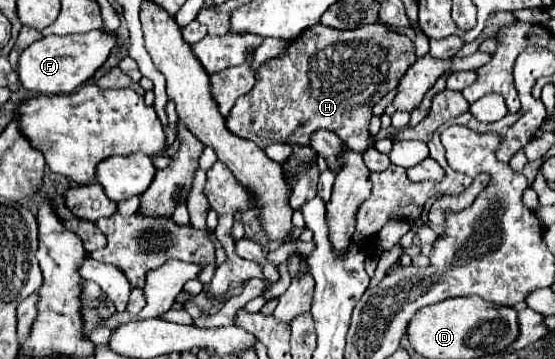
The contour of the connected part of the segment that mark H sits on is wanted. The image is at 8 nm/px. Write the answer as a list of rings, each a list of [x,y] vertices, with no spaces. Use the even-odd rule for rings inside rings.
[[[380,22],[366,24],[354,30],[336,30],[318,24],[294,38],[284,56],[266,60],[258,66],[254,88],[238,98],[238,102],[230,110],[230,118],[226,118],[226,128],[240,138],[252,140],[262,150],[274,142],[308,146],[310,136],[316,130],[330,130],[338,138],[342,138],[342,142],[350,150],[364,152],[372,142],[372,138],[368,136],[372,106],[384,96],[384,88],[394,88],[394,84],[400,82],[400,72],[406,72],[415,62],[412,40]]]

